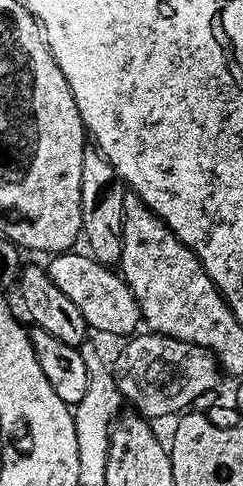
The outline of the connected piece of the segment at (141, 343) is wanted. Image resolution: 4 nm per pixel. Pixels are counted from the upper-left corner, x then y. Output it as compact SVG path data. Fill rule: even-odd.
M141 331L130 336L124 342L121 354L117 357L117 362L112 362L111 368L113 378L117 380L117 386L122 398L134 405L136 412L146 419L153 417L169 417L180 415L200 399L204 393L209 393L217 385L217 373L219 366L216 357L208 349L199 347L195 343L187 343L183 339L171 339L162 333L152 331Z

